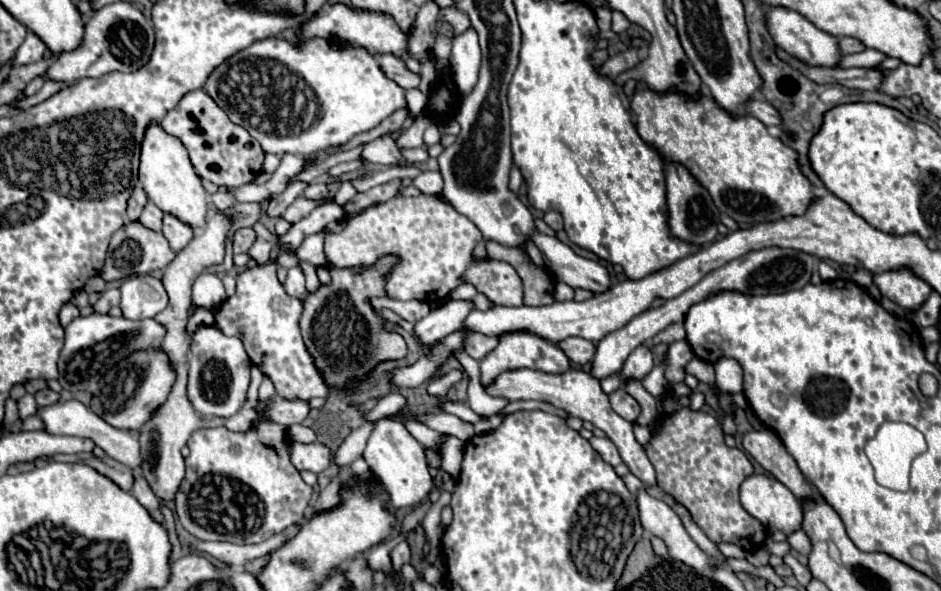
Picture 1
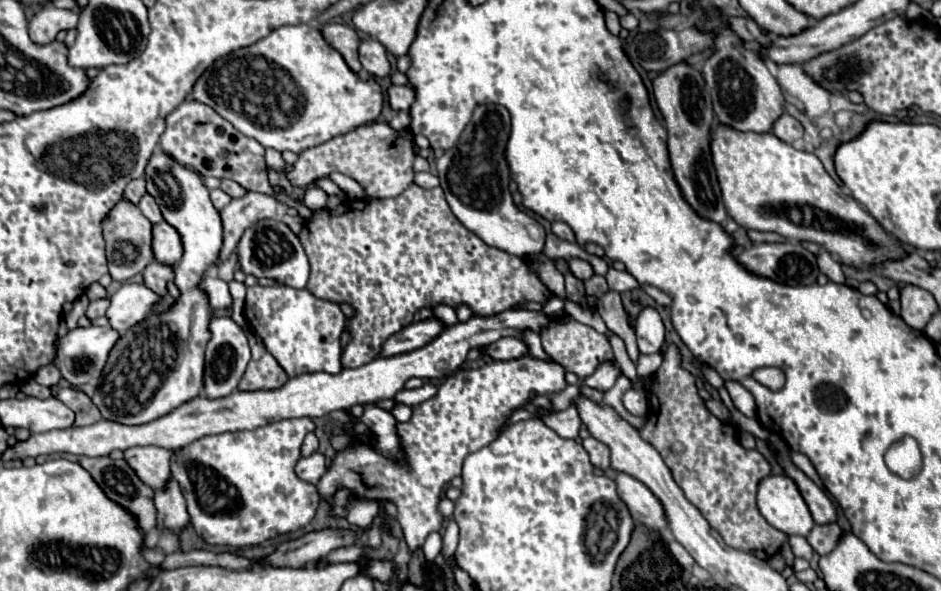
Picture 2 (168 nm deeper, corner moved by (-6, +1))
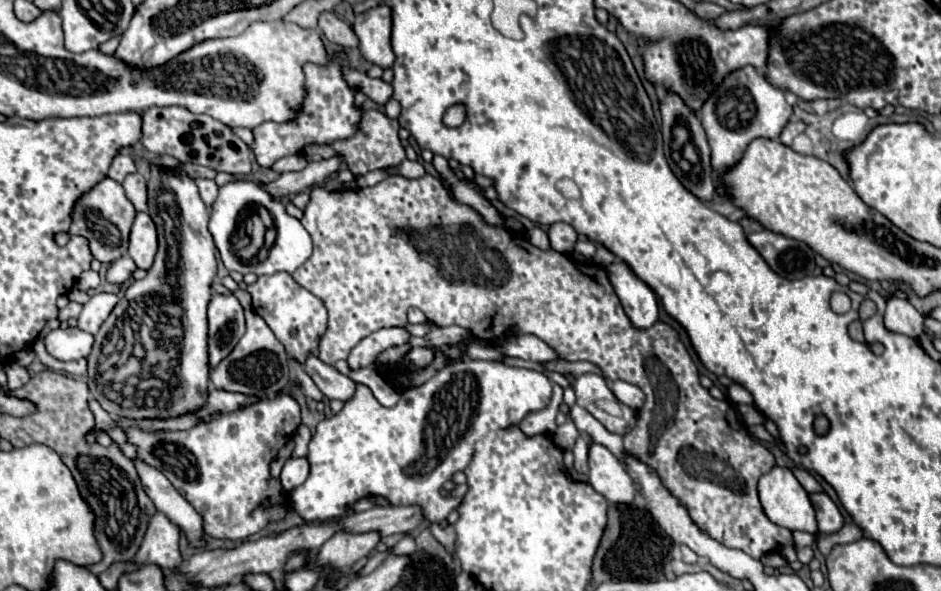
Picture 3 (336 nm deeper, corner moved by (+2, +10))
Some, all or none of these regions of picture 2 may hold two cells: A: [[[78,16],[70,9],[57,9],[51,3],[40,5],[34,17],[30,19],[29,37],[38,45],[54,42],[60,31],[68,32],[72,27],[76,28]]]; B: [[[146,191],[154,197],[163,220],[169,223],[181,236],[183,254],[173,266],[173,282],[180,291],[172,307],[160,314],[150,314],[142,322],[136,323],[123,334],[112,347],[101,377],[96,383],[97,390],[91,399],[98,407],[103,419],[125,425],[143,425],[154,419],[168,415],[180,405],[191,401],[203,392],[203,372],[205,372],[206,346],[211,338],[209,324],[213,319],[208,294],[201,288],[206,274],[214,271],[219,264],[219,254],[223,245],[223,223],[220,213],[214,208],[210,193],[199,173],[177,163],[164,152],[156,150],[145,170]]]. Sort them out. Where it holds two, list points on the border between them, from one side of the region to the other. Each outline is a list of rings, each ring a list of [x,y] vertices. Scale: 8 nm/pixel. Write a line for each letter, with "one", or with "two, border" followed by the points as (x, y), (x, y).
A: one
B: one

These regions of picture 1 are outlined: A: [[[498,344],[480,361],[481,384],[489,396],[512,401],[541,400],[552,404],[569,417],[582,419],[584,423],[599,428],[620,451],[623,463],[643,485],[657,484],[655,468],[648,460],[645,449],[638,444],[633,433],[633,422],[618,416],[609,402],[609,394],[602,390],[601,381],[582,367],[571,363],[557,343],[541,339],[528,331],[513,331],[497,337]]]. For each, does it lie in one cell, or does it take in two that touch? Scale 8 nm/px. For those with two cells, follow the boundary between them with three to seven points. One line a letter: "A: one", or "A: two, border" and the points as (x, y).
A: two, border (572, 364), (565, 370), (554, 373), (532, 367), (507, 369), (483, 385)

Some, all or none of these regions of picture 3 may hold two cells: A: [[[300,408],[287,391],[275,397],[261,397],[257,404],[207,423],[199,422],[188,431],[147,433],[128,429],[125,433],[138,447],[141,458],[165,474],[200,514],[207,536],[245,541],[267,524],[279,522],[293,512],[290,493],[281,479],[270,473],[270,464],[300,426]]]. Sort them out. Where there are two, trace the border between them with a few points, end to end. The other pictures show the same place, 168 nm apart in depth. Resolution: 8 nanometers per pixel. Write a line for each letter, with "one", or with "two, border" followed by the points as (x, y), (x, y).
A: one

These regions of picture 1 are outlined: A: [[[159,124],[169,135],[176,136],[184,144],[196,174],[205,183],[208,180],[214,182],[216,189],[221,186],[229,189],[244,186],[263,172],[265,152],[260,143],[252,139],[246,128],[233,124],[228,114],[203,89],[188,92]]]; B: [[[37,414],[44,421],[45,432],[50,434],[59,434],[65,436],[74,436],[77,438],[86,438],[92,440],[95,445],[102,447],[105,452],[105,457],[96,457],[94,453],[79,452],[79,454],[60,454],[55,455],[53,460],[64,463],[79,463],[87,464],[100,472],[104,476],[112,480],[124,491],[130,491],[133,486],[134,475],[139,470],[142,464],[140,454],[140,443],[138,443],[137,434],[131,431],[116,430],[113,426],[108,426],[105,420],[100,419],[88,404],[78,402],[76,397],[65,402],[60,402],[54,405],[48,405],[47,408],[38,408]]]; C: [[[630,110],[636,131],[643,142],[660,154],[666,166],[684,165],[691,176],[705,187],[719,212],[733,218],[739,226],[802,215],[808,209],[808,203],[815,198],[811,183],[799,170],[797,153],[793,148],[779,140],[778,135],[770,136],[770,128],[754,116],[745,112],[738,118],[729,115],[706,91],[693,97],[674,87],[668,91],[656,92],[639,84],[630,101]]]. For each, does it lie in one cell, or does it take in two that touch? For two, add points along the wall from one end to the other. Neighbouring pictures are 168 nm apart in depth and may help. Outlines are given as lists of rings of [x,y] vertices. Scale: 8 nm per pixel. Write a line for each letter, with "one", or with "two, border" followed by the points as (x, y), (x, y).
A: one
B: two, border (106, 456), (112, 457), (136, 470)
C: one

